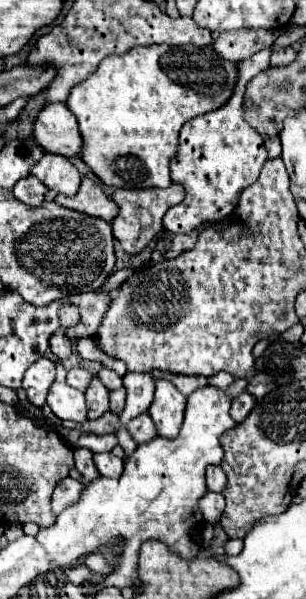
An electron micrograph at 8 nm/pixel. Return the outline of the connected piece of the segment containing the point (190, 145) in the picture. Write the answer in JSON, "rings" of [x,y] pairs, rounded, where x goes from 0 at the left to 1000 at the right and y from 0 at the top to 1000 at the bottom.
{"rings":[[[869,80],[810,100],[778,104],[778,134],[745,170],[680,190],[641,194],[588,217],[588,240],[575,260],[556,267],[562,304],[595,307],[608,317],[601,334],[562,344],[536,361],[536,381],[575,391],[647,384],[673,371],[719,371],[778,344],[791,317],[843,301],[843,290],[876,267],[863,230],[797,200],[797,147],[804,137],[869,117],[889,83]]]}

